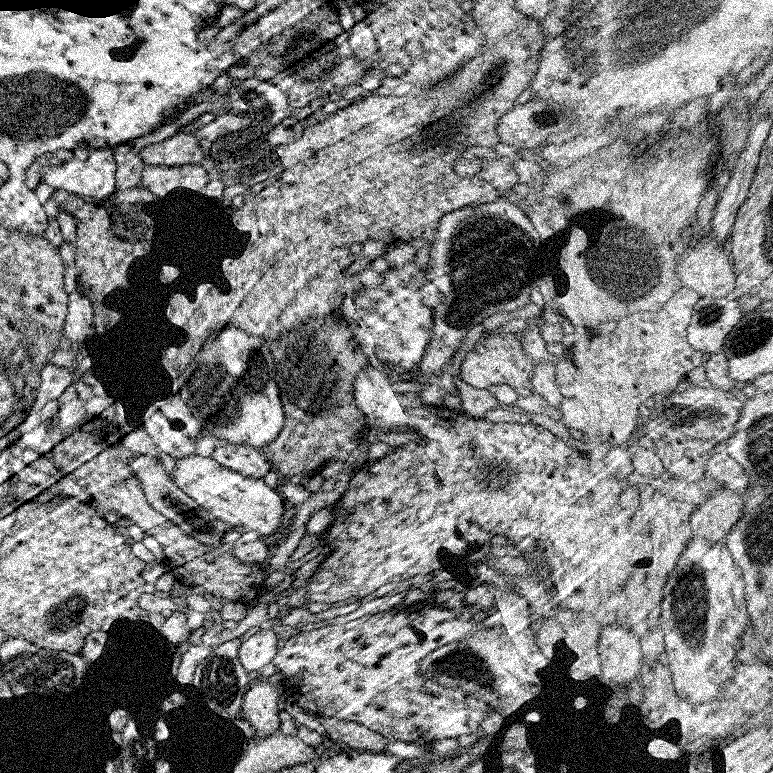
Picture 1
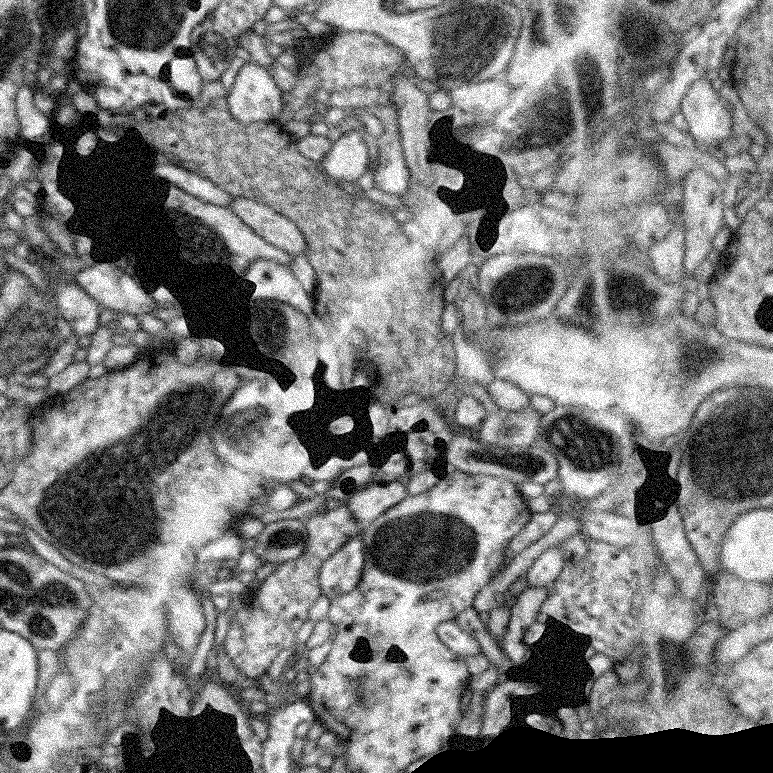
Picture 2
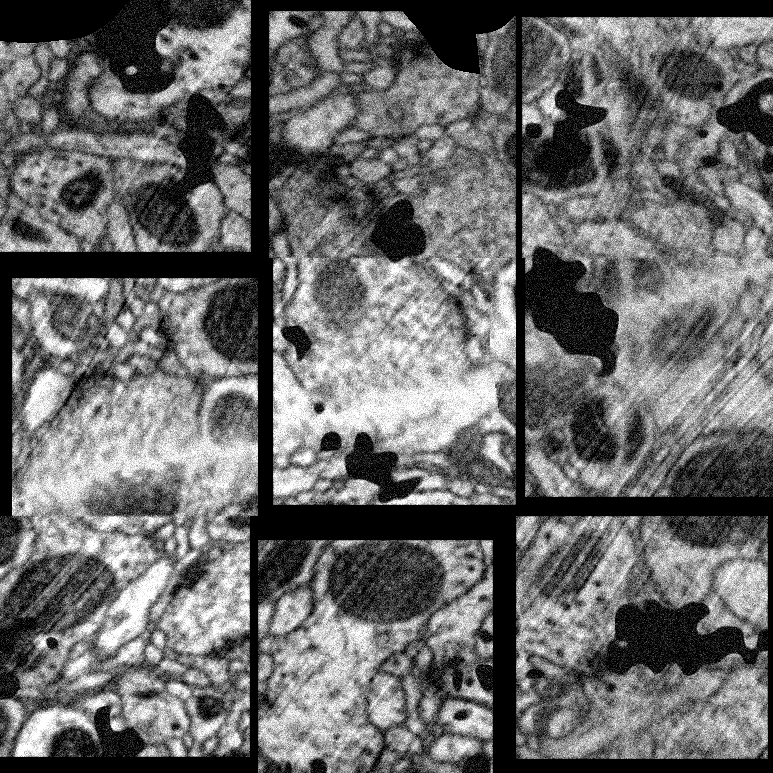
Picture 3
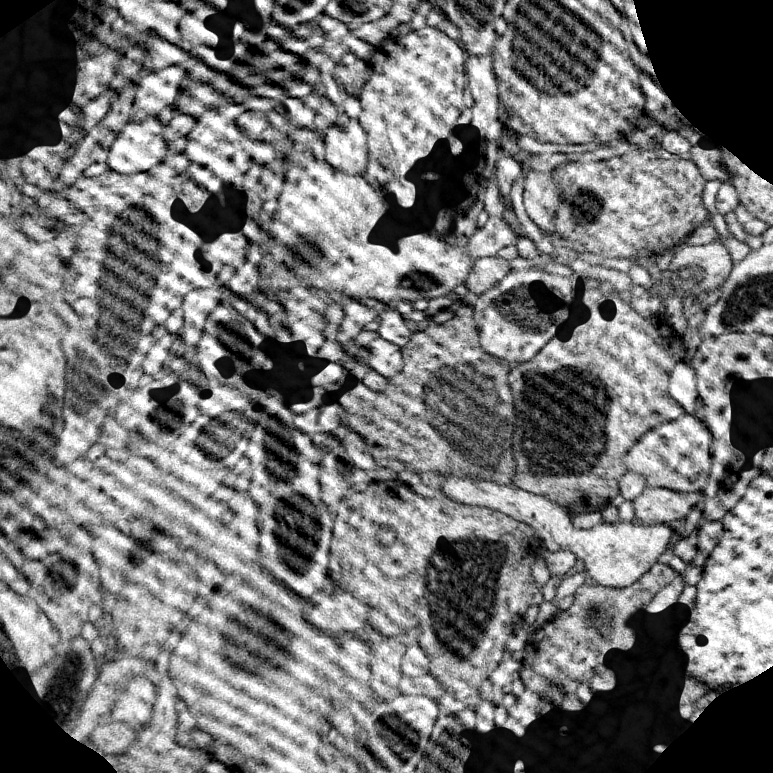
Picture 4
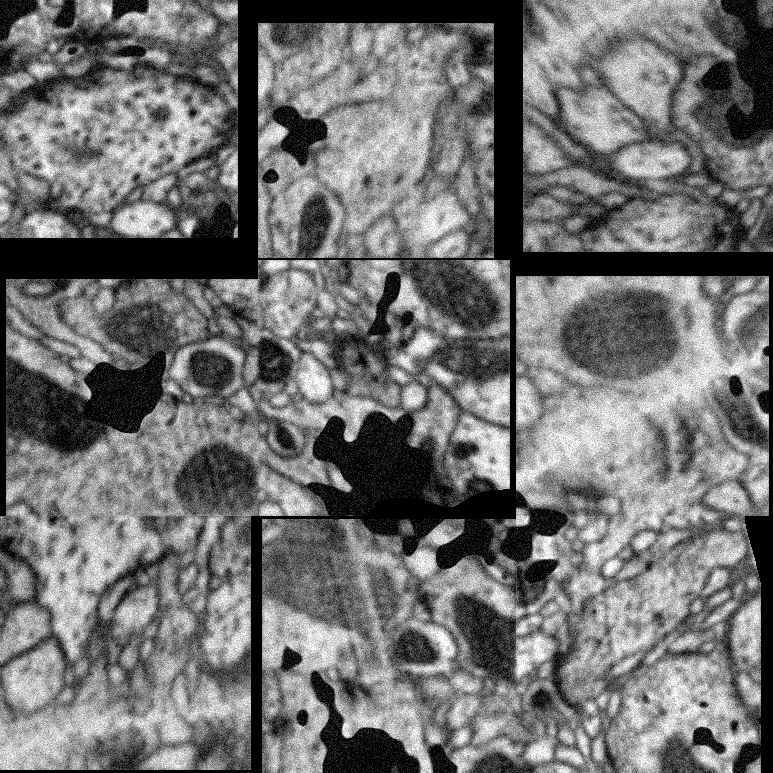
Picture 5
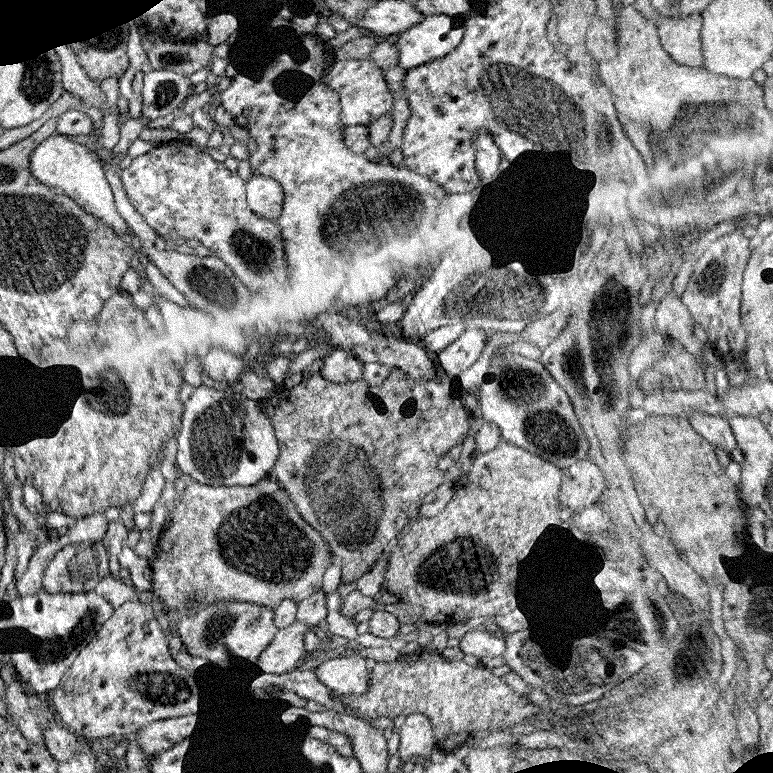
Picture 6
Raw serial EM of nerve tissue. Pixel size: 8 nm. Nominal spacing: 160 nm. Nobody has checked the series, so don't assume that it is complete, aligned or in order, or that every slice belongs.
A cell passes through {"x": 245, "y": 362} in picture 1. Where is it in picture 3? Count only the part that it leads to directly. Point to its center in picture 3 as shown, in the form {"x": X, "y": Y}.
{"x": 251, "y": 428}

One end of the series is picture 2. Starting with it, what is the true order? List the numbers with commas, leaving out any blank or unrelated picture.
2, 3, 6, 4, 5, 1

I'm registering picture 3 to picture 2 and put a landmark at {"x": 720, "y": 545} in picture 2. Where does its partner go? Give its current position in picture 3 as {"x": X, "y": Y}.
{"x": 687, "y": 577}

